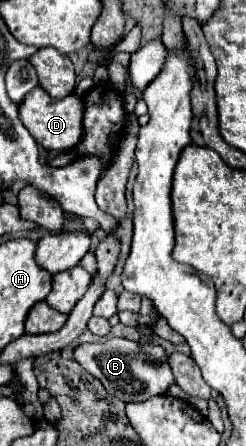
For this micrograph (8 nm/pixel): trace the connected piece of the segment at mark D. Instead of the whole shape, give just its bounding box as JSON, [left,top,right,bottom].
[18,87,84,151]

